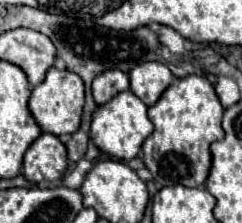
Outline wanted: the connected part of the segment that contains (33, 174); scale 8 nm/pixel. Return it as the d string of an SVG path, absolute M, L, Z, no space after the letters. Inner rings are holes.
M42 133L24 155L24 177L32 183L58 181L66 173L66 169L66 147L52 133Z

